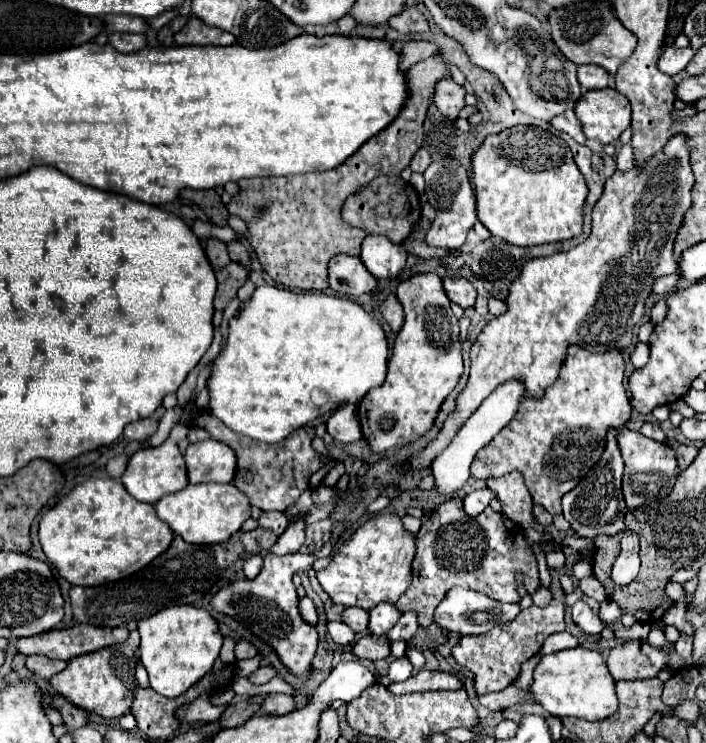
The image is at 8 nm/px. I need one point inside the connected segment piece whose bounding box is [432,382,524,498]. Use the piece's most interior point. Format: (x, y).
(451, 468)

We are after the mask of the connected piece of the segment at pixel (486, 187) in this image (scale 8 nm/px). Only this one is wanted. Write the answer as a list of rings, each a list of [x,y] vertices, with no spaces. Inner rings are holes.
[[[514,126],[486,136],[482,146],[472,154],[472,184],[476,192],[478,220],[492,232],[516,246],[536,246],[570,240],[582,234],[582,206],[588,186],[576,170],[570,146],[556,134],[536,126]]]

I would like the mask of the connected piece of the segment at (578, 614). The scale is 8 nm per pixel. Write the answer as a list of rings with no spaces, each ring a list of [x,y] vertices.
[[[578,600],[572,606],[572,620],[574,620],[576,626],[580,626],[590,636],[598,636],[604,628],[614,631],[612,627],[602,624],[598,614],[594,614],[592,608],[586,602],[582,602],[582,600]]]

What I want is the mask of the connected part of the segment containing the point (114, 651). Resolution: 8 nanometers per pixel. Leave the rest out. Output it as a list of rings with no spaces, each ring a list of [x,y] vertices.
[[[134,630],[130,632],[130,638],[120,646],[110,646],[100,652],[76,656],[68,662],[66,670],[50,678],[50,684],[60,696],[64,696],[68,702],[72,702],[74,706],[86,712],[94,712],[102,718],[120,718],[128,712],[132,704],[132,686],[136,686],[134,658],[138,644],[140,644],[140,636]]]

